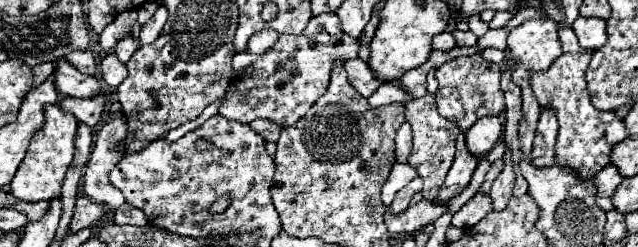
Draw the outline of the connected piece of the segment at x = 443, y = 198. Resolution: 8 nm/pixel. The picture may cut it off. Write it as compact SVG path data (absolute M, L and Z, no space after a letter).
M459 133L457 137L457 153L455 153L455 161L445 177L445 183L439 191L439 197L435 199L435 203L447 203L449 199L453 199L455 195L459 195L467 185L469 179L473 175L473 171L477 169L479 157L473 157L467 147L465 147L465 135Z

